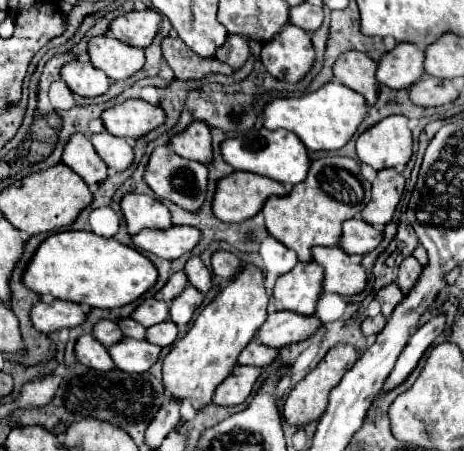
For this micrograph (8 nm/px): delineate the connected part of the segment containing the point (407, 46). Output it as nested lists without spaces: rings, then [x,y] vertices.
[[[398,43],[378,61],[376,79],[392,89],[406,89],[424,75],[424,51],[412,43]]]

